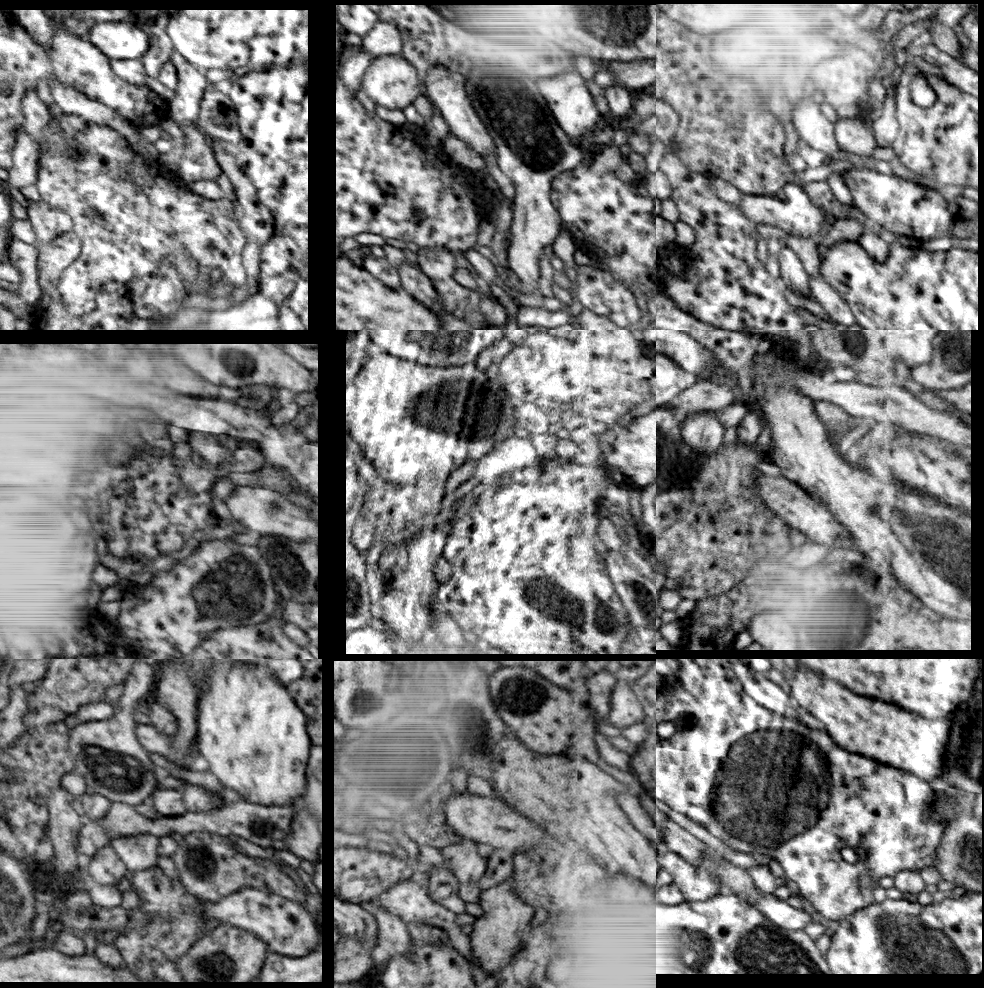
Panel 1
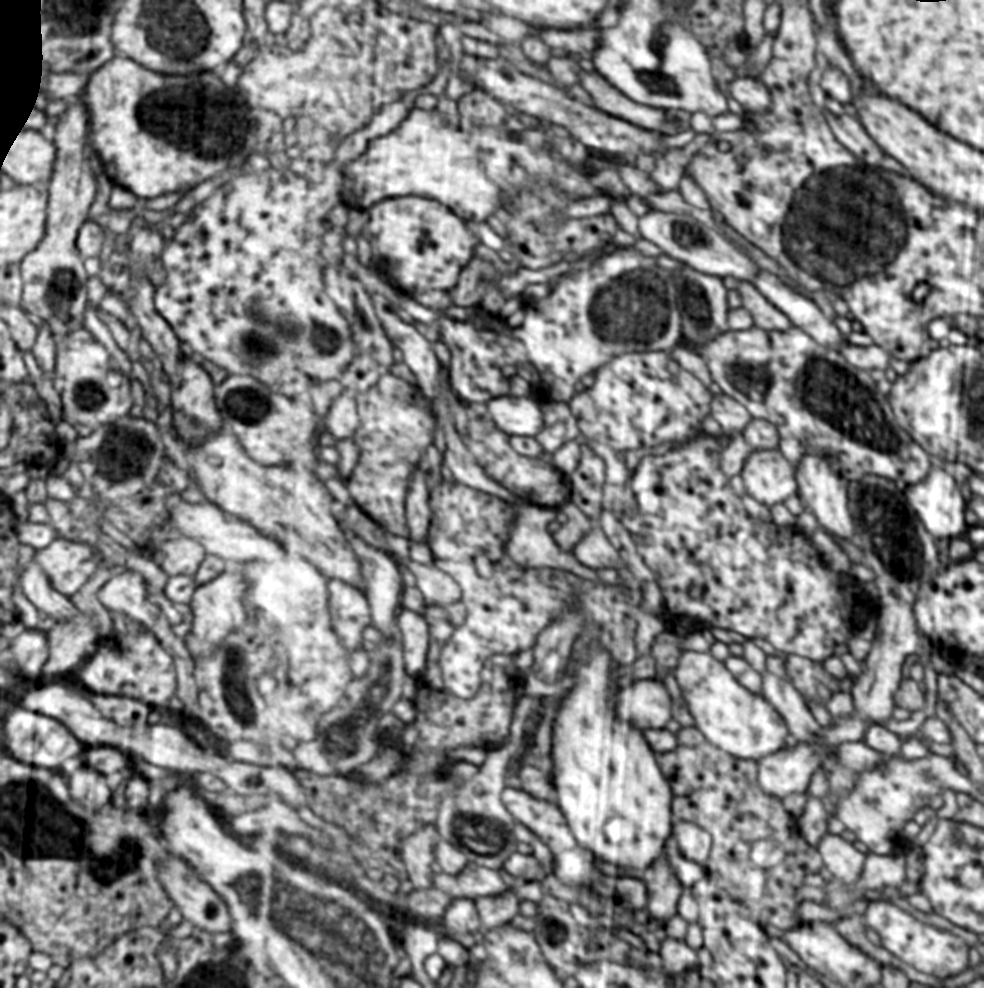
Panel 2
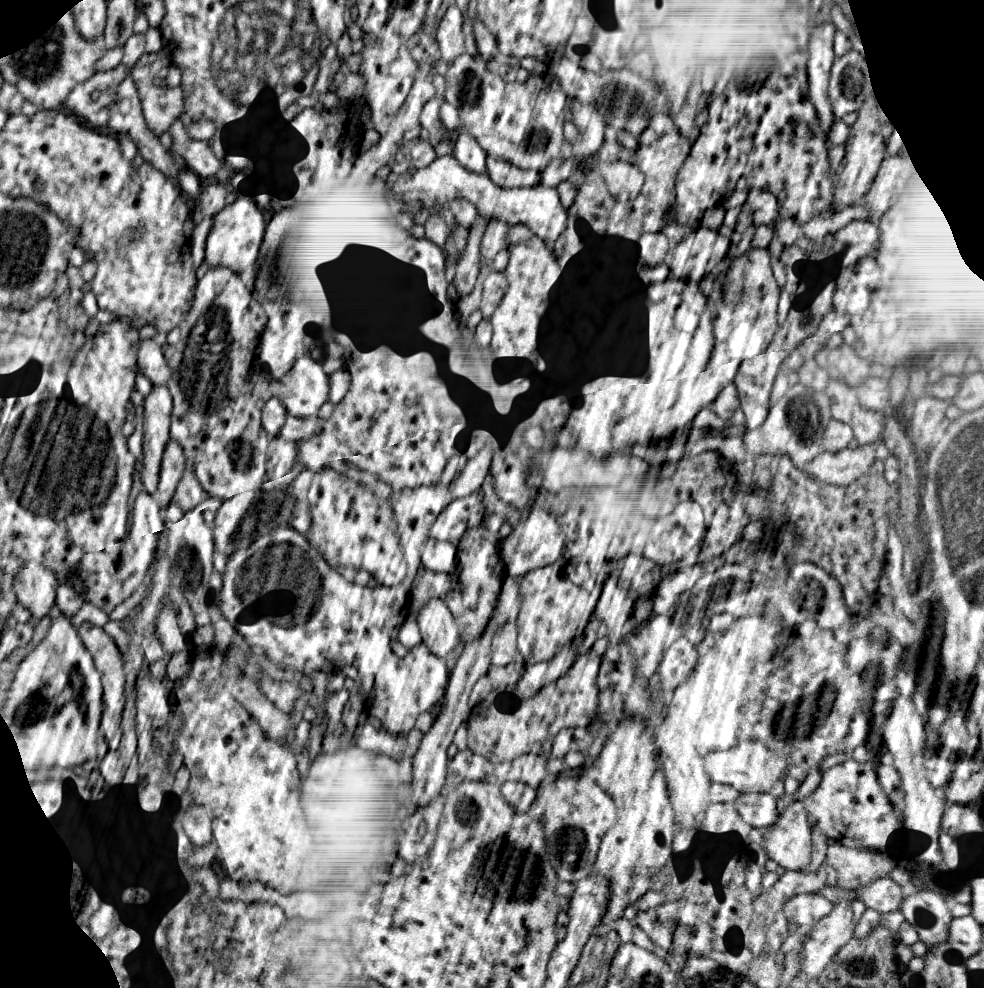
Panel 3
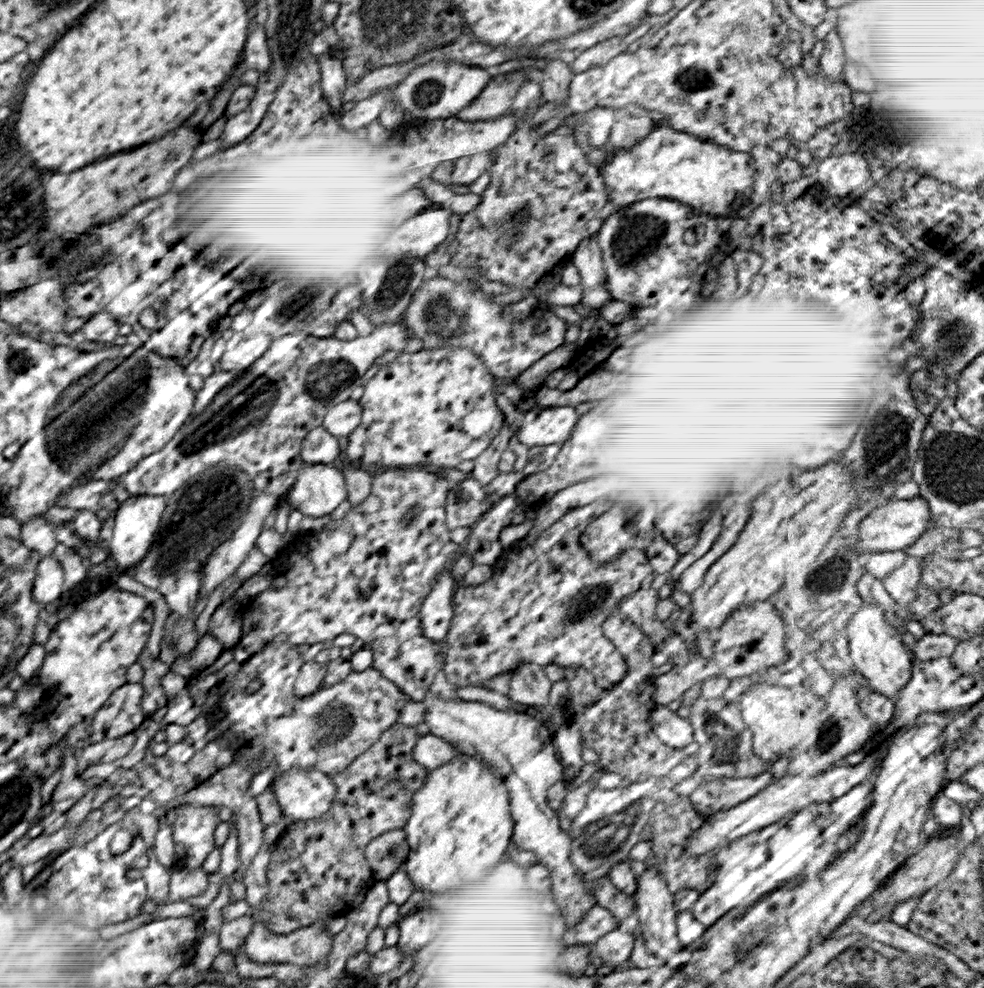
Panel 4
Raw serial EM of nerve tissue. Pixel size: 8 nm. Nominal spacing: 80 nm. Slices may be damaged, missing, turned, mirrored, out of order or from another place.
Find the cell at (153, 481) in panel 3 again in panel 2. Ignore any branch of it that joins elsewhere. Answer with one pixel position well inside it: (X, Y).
(805, 314)

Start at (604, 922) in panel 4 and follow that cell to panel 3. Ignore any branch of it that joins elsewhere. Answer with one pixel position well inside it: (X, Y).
(844, 363)

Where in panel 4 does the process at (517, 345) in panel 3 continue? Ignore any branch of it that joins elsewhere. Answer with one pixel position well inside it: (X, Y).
(323, 731)

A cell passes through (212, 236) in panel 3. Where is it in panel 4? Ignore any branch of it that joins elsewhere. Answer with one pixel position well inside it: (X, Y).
(136, 522)

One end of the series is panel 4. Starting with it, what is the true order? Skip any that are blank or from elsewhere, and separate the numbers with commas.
4, 1, 2, 3

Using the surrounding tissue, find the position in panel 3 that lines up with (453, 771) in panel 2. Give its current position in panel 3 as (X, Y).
(766, 478)

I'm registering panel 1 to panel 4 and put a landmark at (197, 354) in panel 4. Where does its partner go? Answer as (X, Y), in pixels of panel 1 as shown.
(819, 912)

